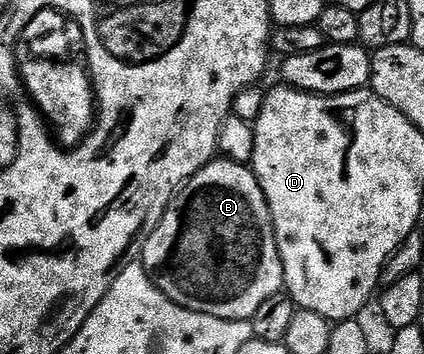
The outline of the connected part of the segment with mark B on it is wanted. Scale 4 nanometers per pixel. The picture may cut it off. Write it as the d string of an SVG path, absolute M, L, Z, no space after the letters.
M220 157L205 165L197 175L179 188L168 202L163 217L143 240L142 262L148 276L170 301L191 311L223 319L252 320L254 313L270 297L281 294L284 270L276 244L272 214L260 182L251 166Z

